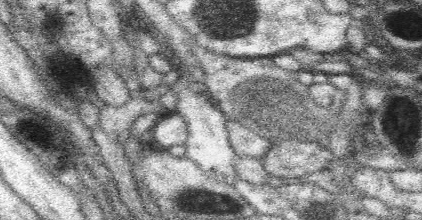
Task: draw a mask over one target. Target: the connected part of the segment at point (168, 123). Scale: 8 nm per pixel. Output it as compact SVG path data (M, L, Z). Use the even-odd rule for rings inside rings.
M179 112L159 118L158 123L149 128L153 133L153 145L166 151L172 146L184 145L187 140L187 123Z

